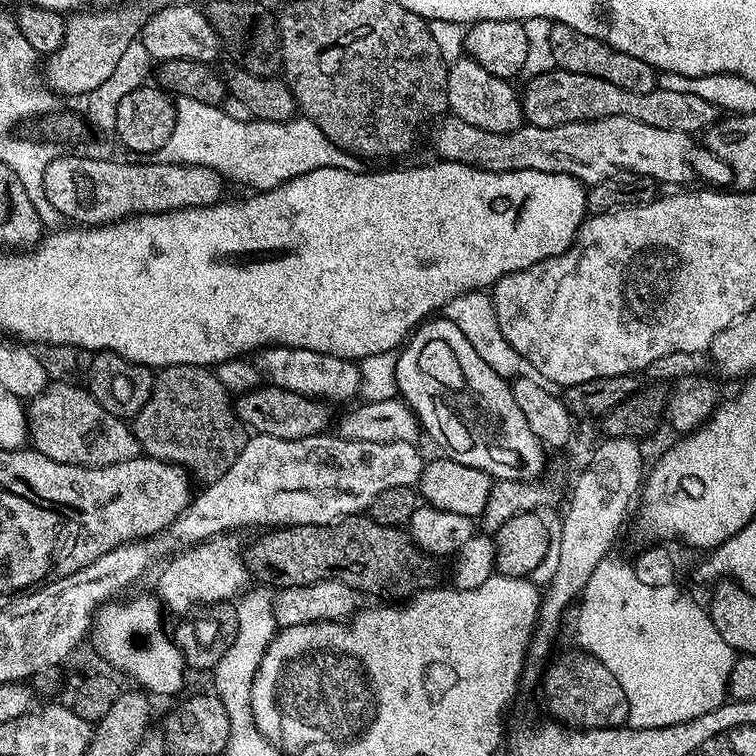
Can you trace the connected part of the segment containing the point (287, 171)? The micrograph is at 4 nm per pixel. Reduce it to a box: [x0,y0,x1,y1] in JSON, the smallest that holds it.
[158,97,359,192]

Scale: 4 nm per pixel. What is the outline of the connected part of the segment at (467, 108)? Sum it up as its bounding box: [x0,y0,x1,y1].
[448,58,524,132]

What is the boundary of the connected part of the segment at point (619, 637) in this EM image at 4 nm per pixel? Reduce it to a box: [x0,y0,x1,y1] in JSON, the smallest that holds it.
[576,554,738,728]

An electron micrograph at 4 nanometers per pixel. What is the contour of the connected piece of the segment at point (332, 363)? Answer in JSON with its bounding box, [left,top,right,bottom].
[254,346,360,401]

